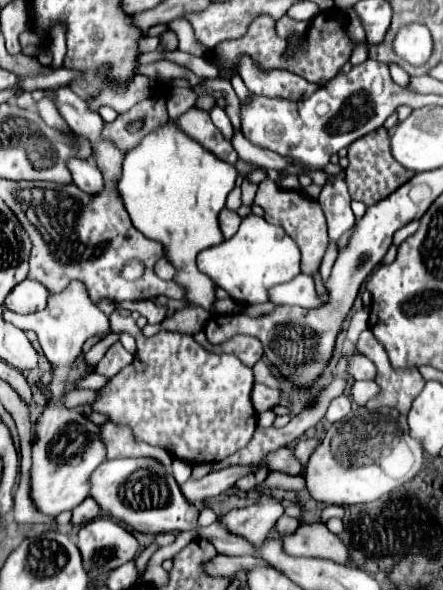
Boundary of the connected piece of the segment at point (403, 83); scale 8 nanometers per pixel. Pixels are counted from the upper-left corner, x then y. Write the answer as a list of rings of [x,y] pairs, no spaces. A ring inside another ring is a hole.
[[[389,65],[389,69],[391,69],[391,77],[393,77],[393,81],[395,81],[399,87],[411,91],[411,89],[409,89],[409,77],[407,77],[407,73],[405,73],[401,67],[397,67],[397,65]]]

